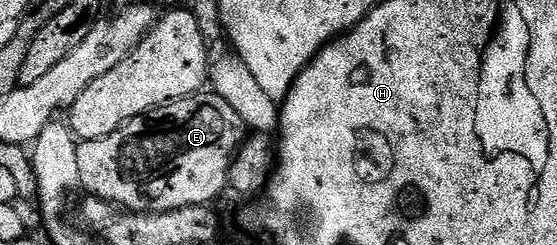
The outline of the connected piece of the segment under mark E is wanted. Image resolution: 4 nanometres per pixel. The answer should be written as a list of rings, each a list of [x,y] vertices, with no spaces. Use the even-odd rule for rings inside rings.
[[[201,91],[191,97],[183,97],[181,101],[161,105],[143,117],[133,117],[102,139],[80,141],[76,146],[80,184],[85,194],[129,209],[131,213],[166,213],[182,207],[211,206],[212,200],[228,189],[232,160],[245,140],[246,126],[238,111],[234,111],[234,107],[230,107],[230,103],[215,91]]]

